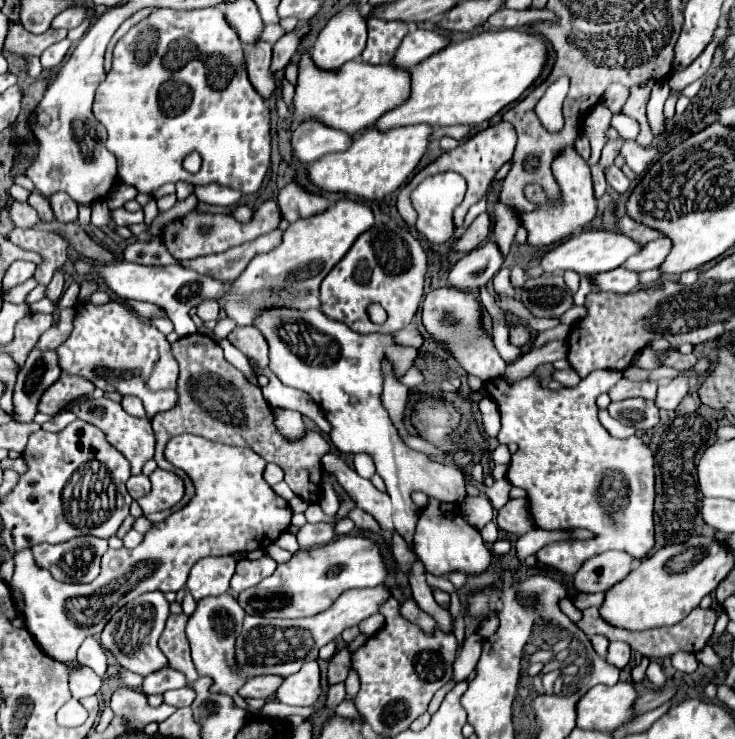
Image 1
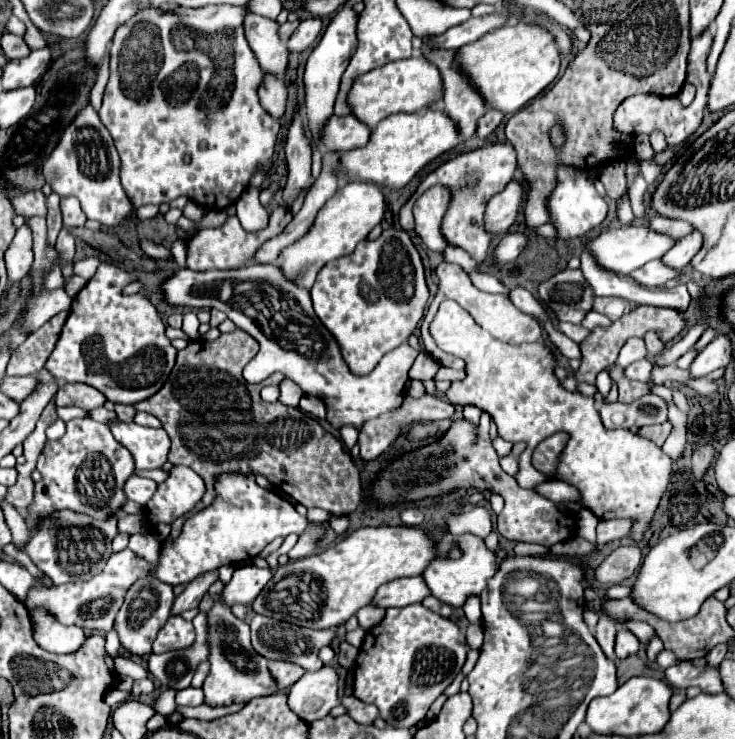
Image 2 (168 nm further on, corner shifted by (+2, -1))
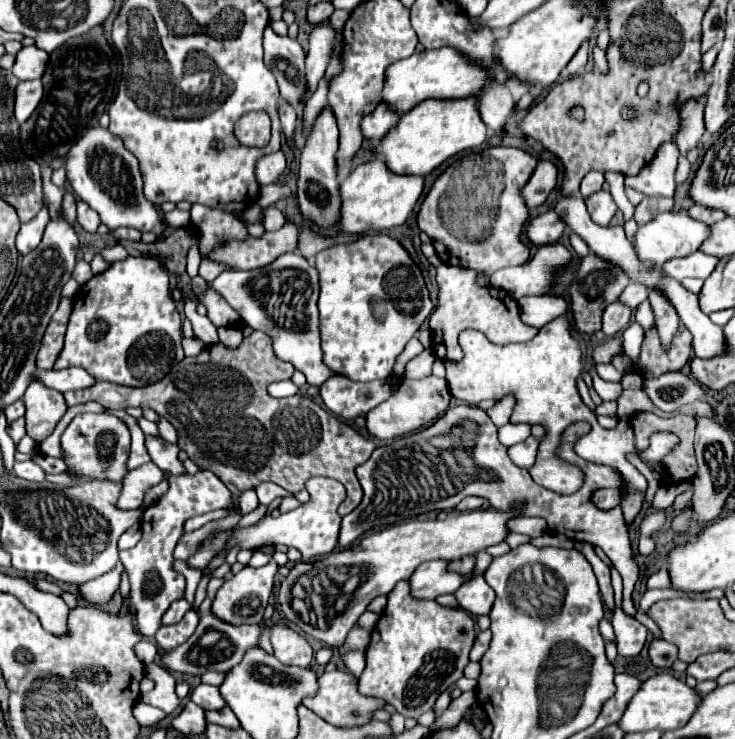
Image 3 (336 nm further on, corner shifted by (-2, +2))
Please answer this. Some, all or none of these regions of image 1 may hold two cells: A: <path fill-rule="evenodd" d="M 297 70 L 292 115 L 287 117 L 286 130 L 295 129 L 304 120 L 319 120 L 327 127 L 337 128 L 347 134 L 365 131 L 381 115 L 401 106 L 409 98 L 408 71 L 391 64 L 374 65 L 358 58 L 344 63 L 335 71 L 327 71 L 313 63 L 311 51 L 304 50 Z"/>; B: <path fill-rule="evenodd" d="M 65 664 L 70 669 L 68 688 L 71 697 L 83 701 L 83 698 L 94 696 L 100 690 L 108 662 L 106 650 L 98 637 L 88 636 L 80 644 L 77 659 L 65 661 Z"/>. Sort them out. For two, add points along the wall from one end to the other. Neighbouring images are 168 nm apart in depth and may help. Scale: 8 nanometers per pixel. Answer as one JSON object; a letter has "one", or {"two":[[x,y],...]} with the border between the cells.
{"A":"one","B":{"two":[[76,659],[82,664],[89,666],[101,678]]}}

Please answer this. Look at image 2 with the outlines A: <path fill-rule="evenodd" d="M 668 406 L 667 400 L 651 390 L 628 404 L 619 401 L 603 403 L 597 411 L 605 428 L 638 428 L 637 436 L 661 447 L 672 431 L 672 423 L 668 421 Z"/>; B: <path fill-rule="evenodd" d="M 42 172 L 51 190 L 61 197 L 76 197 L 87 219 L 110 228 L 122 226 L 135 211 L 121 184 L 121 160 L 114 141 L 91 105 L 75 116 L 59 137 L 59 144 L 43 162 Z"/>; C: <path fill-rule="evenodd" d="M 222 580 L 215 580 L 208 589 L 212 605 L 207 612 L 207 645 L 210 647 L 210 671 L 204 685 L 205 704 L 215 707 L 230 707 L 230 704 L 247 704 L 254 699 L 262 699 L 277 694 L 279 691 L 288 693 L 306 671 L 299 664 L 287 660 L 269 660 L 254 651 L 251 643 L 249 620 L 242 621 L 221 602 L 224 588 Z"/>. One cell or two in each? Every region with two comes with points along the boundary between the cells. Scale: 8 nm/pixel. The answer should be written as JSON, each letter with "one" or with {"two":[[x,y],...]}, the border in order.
{"A":{"two":[[667,421],[657,424],[645,424],[639,429]]},"B":"one","C":{"two":[[269,661],[267,668],[279,690]]}}

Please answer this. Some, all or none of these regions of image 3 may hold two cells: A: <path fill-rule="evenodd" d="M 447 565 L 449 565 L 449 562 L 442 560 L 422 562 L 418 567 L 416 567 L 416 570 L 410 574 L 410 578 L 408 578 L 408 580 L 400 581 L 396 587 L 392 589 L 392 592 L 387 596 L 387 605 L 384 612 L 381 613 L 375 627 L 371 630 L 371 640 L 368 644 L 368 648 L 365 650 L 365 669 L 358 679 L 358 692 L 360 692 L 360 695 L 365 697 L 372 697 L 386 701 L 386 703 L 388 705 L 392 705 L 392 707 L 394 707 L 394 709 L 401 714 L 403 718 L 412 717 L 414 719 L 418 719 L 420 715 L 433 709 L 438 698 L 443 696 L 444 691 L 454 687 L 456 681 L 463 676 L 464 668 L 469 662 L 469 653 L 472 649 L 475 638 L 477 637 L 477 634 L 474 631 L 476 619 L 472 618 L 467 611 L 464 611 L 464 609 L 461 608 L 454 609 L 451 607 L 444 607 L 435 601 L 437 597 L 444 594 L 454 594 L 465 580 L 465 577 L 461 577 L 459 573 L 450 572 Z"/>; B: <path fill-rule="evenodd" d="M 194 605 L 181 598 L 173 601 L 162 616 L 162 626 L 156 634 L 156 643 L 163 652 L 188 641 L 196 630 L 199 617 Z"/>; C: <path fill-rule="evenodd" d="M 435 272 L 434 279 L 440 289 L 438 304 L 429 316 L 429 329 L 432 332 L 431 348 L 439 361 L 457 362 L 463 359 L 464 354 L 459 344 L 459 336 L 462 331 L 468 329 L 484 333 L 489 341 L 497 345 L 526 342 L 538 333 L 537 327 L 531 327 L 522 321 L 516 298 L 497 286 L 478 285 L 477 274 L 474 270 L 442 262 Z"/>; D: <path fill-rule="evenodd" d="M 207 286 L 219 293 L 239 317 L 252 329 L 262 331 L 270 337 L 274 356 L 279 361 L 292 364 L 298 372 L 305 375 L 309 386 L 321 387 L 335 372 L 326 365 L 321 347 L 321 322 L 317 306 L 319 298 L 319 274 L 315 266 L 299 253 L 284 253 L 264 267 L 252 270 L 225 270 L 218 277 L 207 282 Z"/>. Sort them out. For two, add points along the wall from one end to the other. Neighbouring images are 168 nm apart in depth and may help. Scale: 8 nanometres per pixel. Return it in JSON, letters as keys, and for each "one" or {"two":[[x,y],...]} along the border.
{"A":{"two":[[408,580],[409,594],[411,596],[418,599],[434,600]]},"B":{"two":[[192,610],[188,610],[177,622],[162,626]]},"C":"one","D":"one"}

